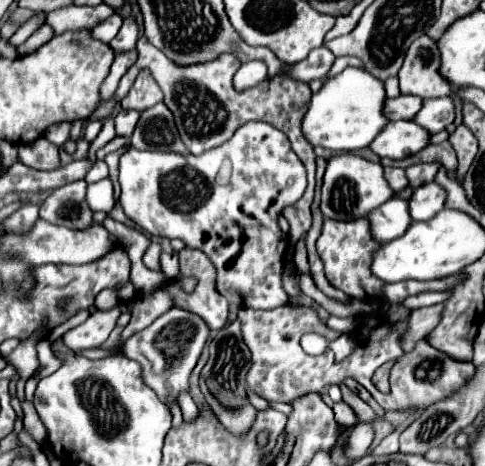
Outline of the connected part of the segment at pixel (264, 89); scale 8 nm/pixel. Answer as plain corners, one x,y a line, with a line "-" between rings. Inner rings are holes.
146,37
138,39
136,49
138,49
138,61
120,79
120,85
118,85
114,97
104,101
88,117
88,121
98,121
98,119
112,117
114,111
116,111
116,105
130,91
130,87
136,81
138,73
142,69
150,69
156,83
160,85
160,89
164,93
164,105
172,111
172,115
176,119
176,127
178,127
178,133
182,137
182,143
186,145
186,149
192,155
202,155
206,149
222,145
246,121
264,121
264,123
274,125
276,129
280,129
288,135
292,149
296,151
296,155
300,157
300,161
304,163
304,167
308,171
306,193
294,205
288,205
282,211
282,215
290,223
290,233
288,233
290,243
296,243
310,229
310,223
312,223
310,205
312,205
312,197
314,197
314,171
316,171
316,163
314,163
316,155
312,151
312,145
306,141
306,137
302,133
302,119
308,111
308,103
310,103
310,97
312,97
312,91
310,91
308,83
276,75
276,77
268,77
264,83
260,83
256,87
236,91
232,79
234,79
234,73
240,67
240,61
232,53
222,53
220,57
216,57
212,61
204,61
204,63
178,65
172,59
168,59
158,47
154,47

